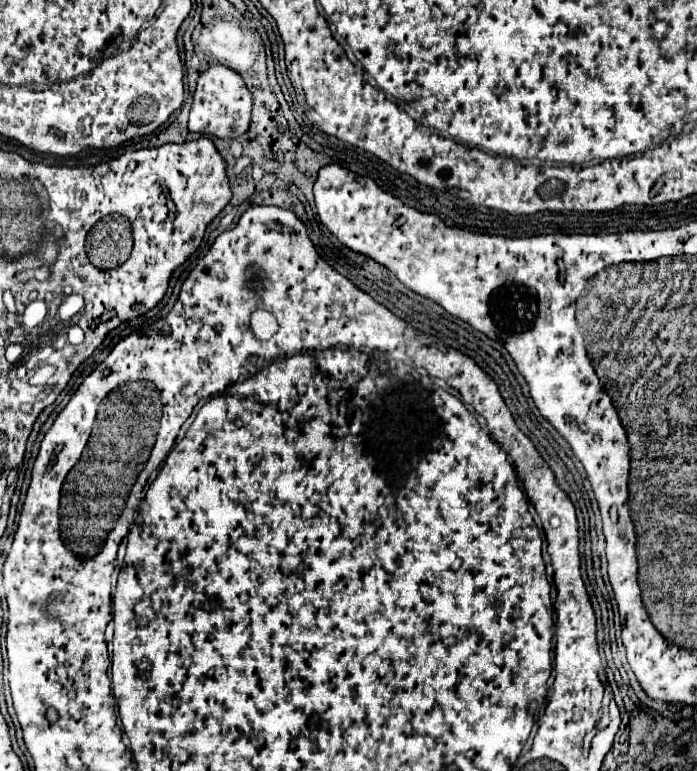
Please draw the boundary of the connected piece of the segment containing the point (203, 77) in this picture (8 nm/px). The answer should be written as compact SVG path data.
M214 64L200 74L190 108L190 120L188 120L190 132L216 138L238 138L244 132L248 132L250 116L252 116L252 96L242 76L236 70L222 64Z

